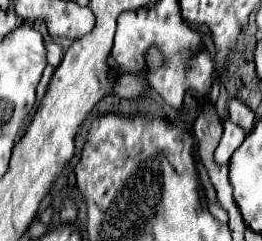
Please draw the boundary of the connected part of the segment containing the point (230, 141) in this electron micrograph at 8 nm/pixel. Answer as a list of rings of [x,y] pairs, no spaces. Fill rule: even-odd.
[[[225,119],[223,129],[225,129],[225,131],[223,131],[221,143],[219,143],[217,151],[215,151],[215,161],[217,161],[219,165],[227,165],[229,159],[231,159],[231,155],[235,153],[235,149],[237,149],[237,147],[243,143],[243,139],[245,139],[245,131],[243,131],[239,125],[231,123],[229,119]]]

